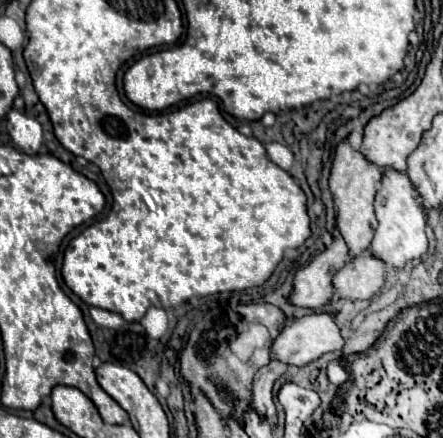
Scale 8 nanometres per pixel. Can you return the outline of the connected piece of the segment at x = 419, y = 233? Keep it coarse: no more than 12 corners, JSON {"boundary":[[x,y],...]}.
{"boundary":[[385,170],[371,254],[403,268],[427,252],[425,210],[405,172]]}

